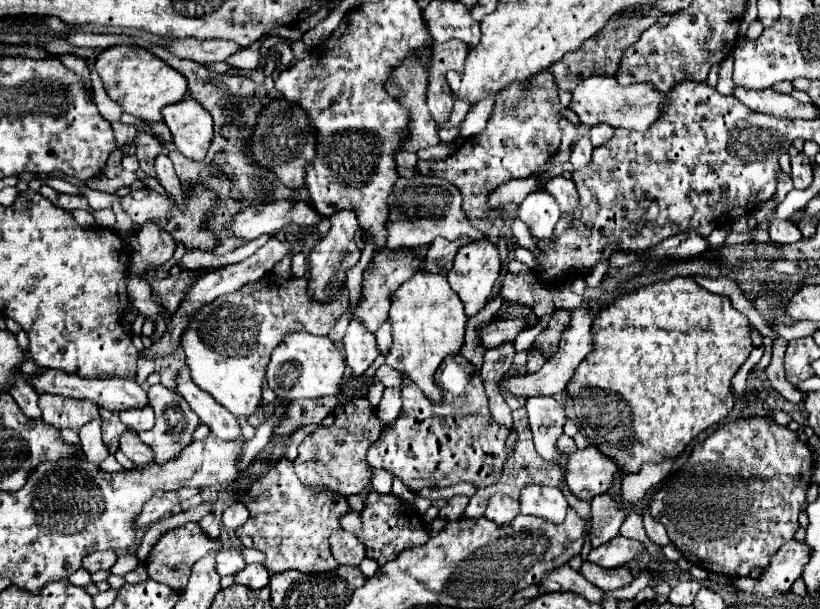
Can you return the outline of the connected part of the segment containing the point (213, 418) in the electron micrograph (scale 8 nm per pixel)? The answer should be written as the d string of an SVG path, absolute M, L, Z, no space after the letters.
M182 368L180 376L178 376L178 394L198 414L200 422L206 424L210 428L210 432L216 434L220 440L244 440L238 420L232 414L228 414L228 410L224 410L224 406L214 402L214 398L208 396L208 392L200 390L192 382L188 368Z

